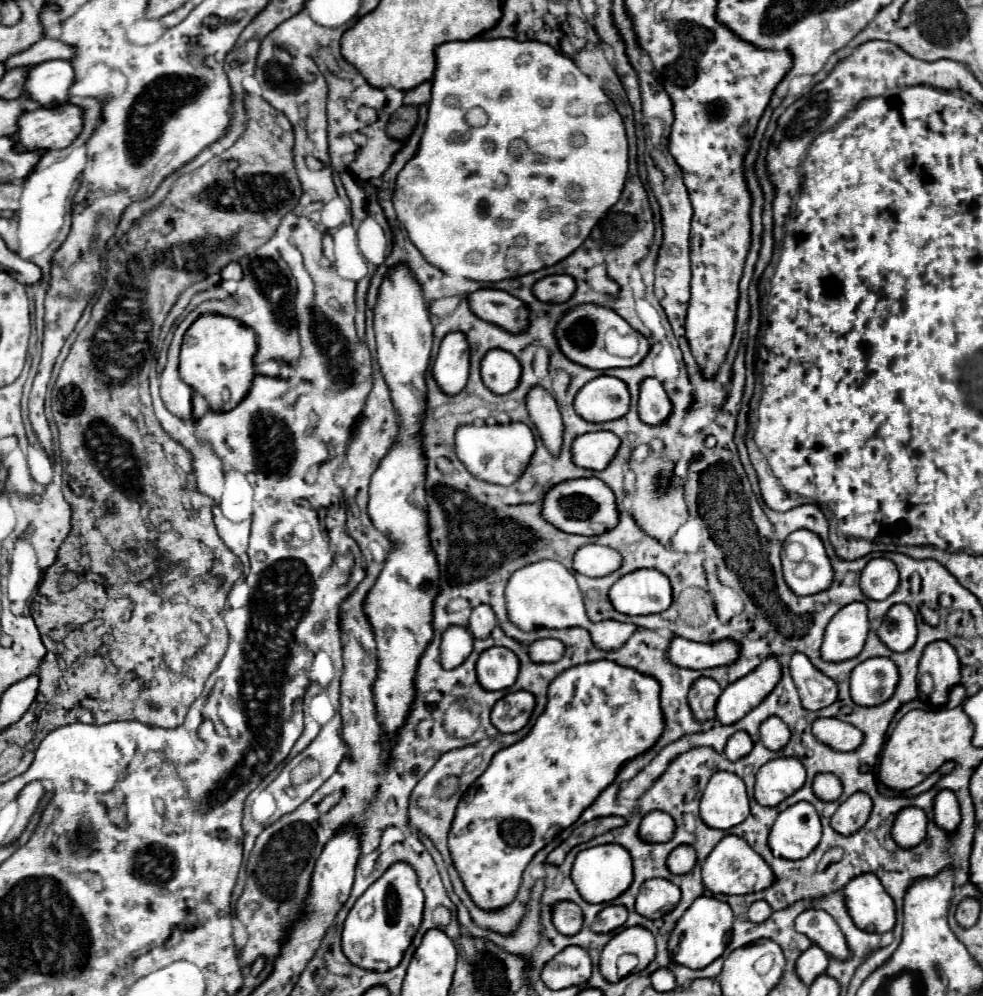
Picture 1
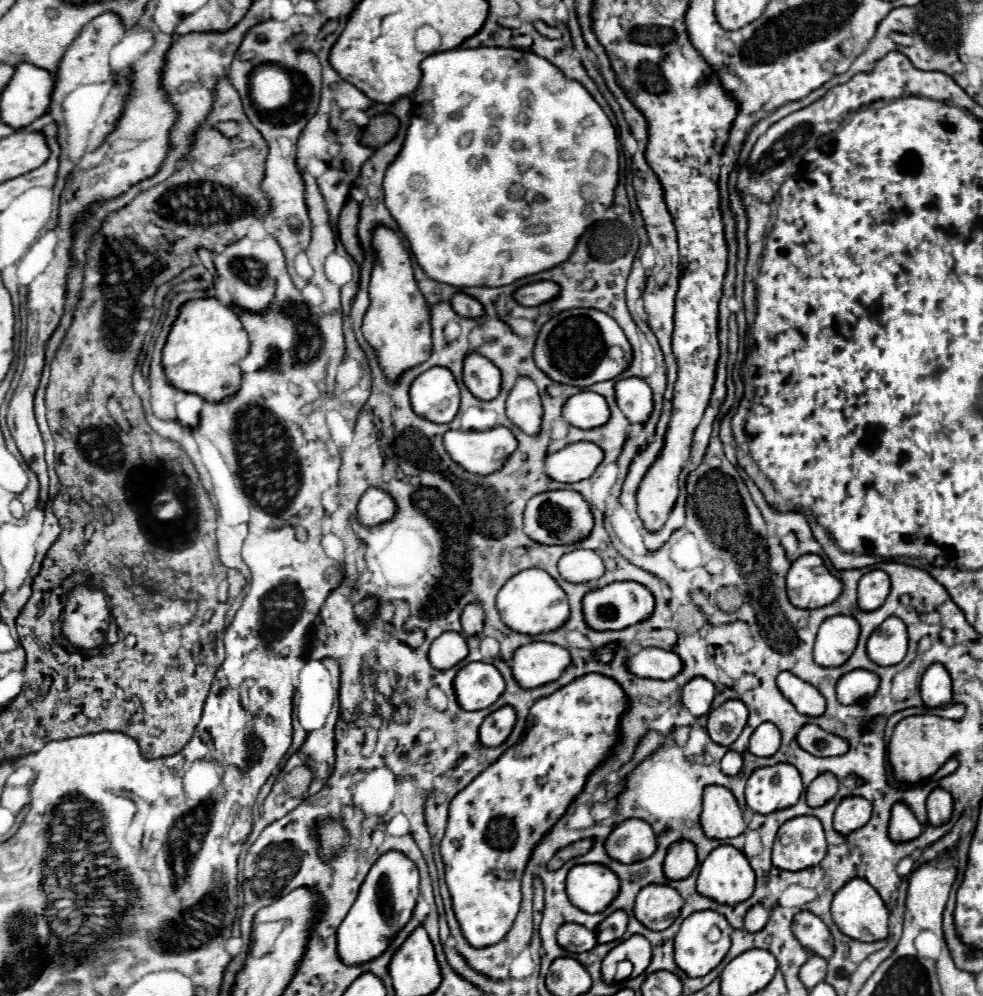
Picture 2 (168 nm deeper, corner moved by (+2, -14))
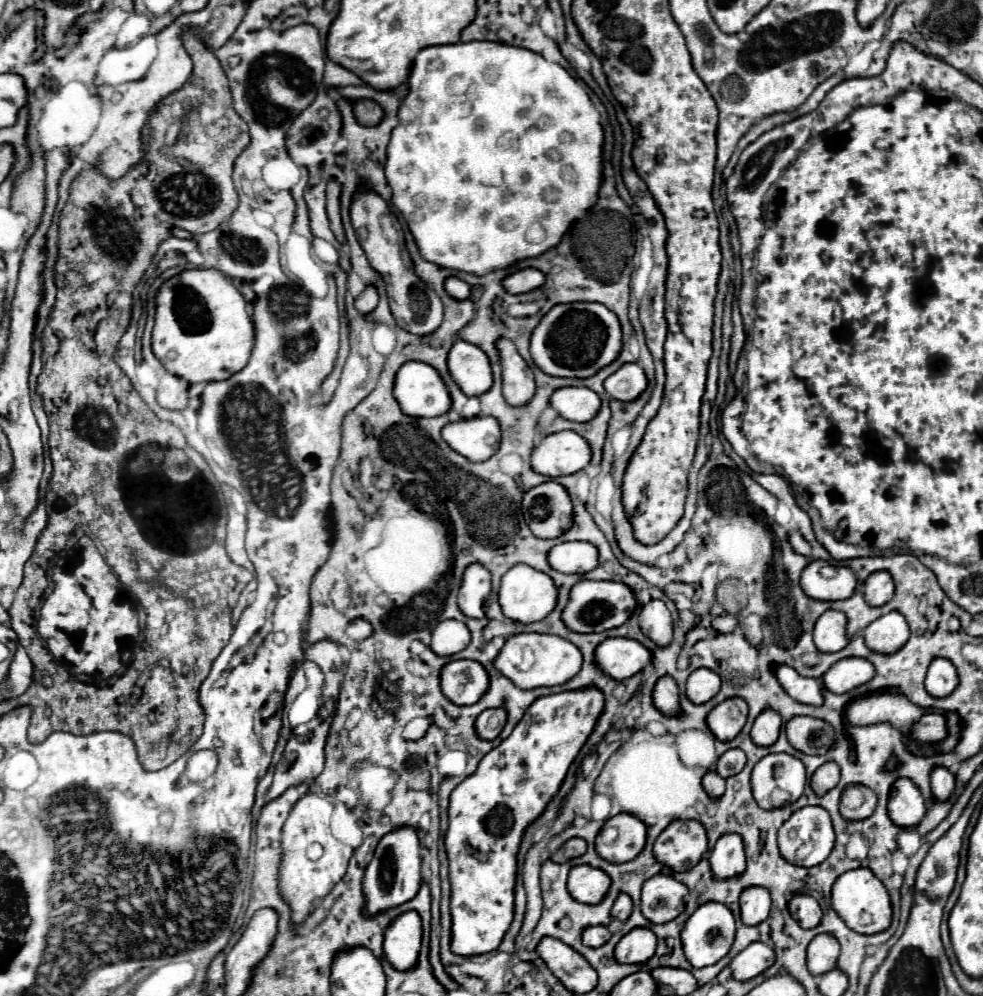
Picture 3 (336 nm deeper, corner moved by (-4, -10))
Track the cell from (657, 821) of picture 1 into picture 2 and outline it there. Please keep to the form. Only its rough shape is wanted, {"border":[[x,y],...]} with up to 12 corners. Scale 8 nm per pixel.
{"border":[[642,819],[618,825],[606,851],[620,863],[654,855],[658,843]]}

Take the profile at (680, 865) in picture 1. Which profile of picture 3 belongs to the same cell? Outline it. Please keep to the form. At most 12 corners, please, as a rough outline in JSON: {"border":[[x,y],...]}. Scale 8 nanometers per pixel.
{"border":[[694,819],[672,821],[654,841],[654,857],[688,871],[706,849]]}

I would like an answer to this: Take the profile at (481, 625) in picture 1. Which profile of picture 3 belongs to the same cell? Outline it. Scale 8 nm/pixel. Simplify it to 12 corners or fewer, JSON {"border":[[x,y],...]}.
{"border":[[472,563],[462,573],[458,607],[480,619],[490,595],[490,571]]}

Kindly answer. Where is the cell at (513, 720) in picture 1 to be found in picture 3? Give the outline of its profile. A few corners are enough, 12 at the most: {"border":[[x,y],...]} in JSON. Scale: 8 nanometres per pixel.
{"border":[[486,709],[476,717],[480,739],[494,739],[506,723],[506,711]]}

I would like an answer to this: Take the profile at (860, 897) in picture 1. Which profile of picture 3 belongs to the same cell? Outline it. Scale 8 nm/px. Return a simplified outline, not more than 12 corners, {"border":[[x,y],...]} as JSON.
{"border":[[866,867],[832,885],[832,909],[856,933],[890,927],[890,897]]}

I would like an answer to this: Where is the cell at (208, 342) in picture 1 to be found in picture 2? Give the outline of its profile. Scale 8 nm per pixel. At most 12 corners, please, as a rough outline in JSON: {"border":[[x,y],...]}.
{"border":[[218,299],[180,309],[168,381],[208,403],[238,393],[250,339]]}

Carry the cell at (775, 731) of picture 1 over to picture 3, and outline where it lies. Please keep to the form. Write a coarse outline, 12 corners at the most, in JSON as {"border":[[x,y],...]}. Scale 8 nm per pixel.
{"border":[[764,709],[750,731],[756,745],[768,747],[778,739],[782,719]]}

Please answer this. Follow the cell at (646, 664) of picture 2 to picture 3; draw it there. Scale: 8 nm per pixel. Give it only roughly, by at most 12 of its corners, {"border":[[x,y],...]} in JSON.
{"border":[[608,637],[594,651],[596,667],[624,681],[650,651],[626,637]]}

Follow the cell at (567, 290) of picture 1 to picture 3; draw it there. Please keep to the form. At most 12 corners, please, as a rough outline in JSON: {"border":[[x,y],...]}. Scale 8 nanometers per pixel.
{"border":[[528,267],[506,275],[508,293],[532,291],[542,285],[542,271]]}

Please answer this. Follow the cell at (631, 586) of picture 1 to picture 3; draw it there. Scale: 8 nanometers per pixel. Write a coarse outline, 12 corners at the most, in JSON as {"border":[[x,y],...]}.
{"border":[[582,579],[562,621],[574,633],[620,627],[634,595],[624,583]]}

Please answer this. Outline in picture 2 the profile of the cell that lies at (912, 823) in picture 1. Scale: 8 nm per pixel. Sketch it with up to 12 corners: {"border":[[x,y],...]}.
{"border":[[904,803],[892,807],[890,839],[906,843],[920,837],[922,825]]}

